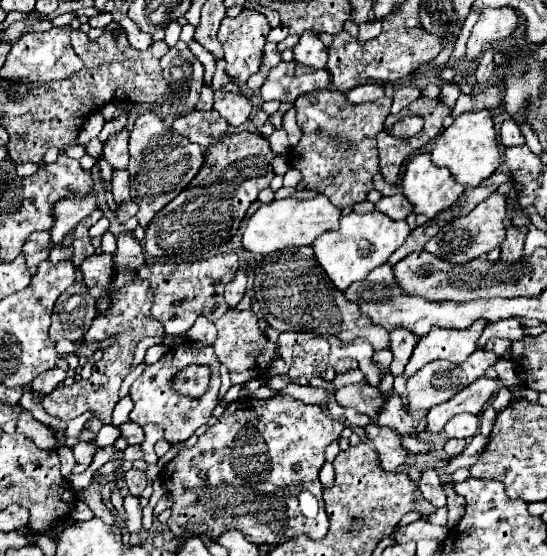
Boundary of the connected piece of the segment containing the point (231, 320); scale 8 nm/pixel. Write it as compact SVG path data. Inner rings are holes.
M228 310L220 322L216 322L218 328L218 338L214 342L214 350L218 360L230 370L230 380L232 384L246 384L252 378L264 378L266 370L270 368L272 356L274 356L274 342L270 342L264 332L258 328L256 314L252 310Z

